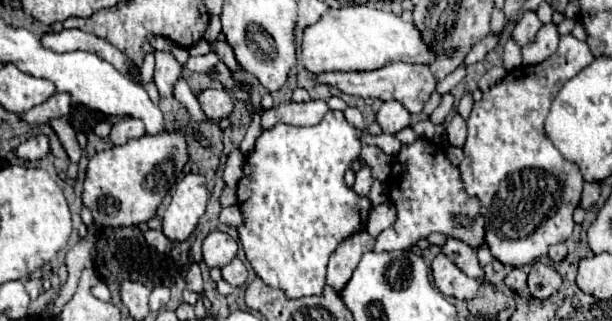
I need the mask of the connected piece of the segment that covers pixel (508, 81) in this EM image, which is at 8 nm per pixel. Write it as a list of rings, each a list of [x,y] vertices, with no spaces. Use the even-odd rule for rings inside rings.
[[[562,35],[558,51],[554,55],[550,55],[538,65],[508,71],[502,81],[490,87],[482,95],[482,99],[474,103],[474,109],[466,121],[468,139],[464,145],[464,159],[458,167],[460,179],[464,183],[466,193],[480,199],[482,217],[486,223],[486,245],[490,247],[494,259],[498,259],[504,265],[524,267],[528,263],[534,263],[536,259],[548,255],[550,245],[564,243],[574,231],[572,213],[580,203],[584,181],[578,167],[566,161],[544,135],[544,117],[548,115],[550,105],[558,95],[560,87],[592,61],[594,57],[584,41],[578,41],[572,35]]]

